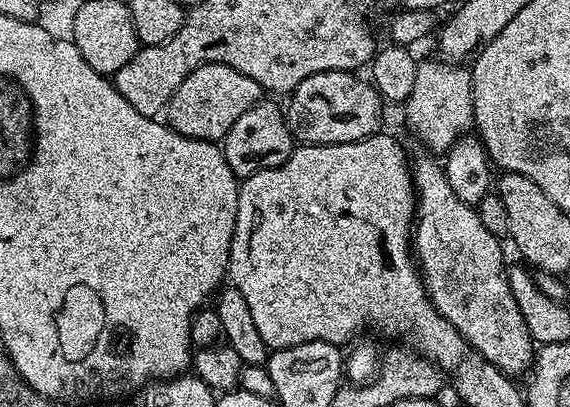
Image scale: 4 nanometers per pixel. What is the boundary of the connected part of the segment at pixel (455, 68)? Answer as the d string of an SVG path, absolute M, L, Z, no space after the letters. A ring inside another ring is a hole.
M433 59L418 61L413 92L404 104L404 110L413 133L427 146L425 148L444 153L469 130L470 125L473 126L472 74L465 66Z

